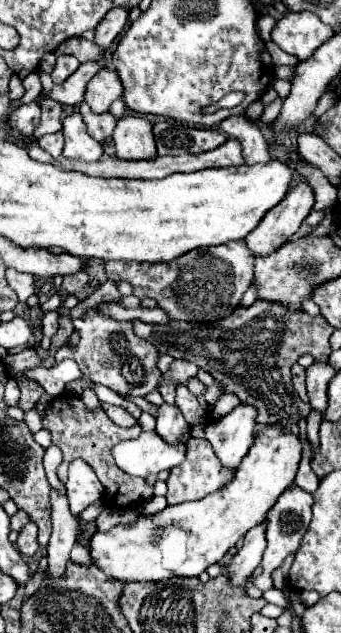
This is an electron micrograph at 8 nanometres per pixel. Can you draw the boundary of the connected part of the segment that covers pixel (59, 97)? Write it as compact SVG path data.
M87 62L87 64L81 64L77 68L77 72L73 72L65 84L61 86L53 86L49 94L39 94L37 96L37 102L43 100L43 98L51 98L51 100L57 100L59 104L63 106L75 106L75 104L81 104L83 102L83 92L85 92L85 86L87 82L99 72L99 64L97 62Z

